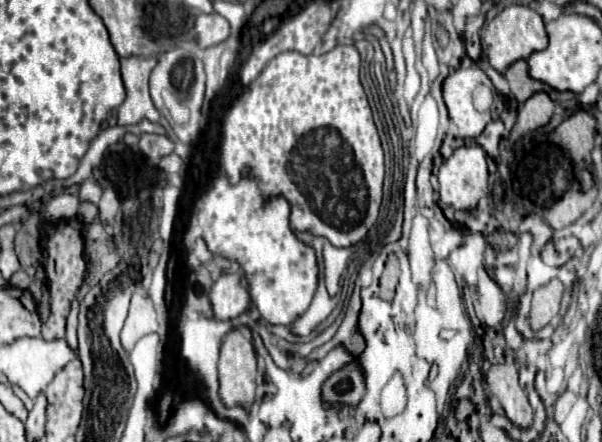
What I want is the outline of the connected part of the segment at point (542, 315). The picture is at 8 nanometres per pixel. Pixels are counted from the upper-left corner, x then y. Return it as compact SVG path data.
M557 278L533 292L533 304L529 314L529 322L533 330L541 330L557 316L561 296L563 296L563 284Z

